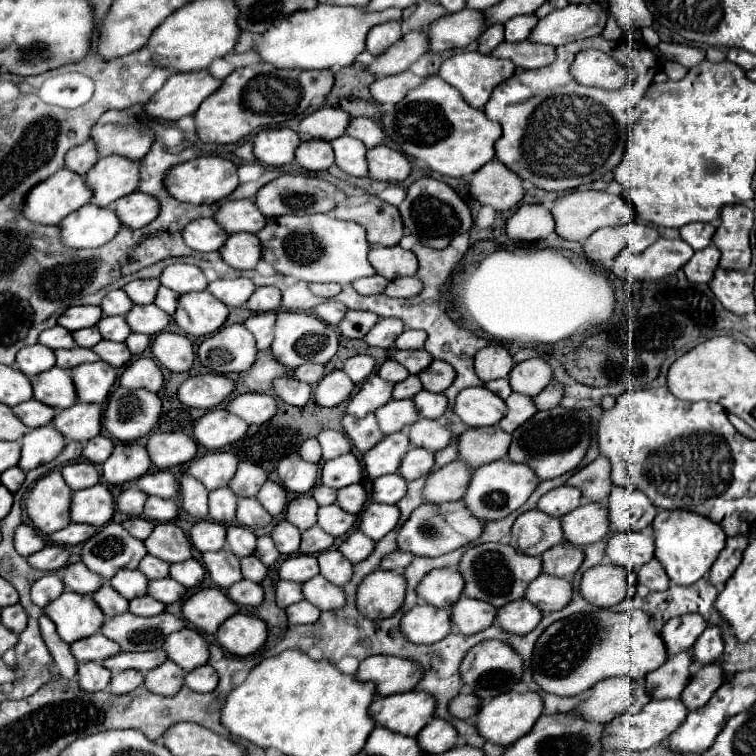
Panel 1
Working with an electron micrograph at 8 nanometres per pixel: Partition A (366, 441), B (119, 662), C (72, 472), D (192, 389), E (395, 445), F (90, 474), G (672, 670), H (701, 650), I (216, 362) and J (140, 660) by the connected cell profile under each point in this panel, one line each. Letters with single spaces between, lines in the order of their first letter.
A
B J
C F
D
E
G
H
I

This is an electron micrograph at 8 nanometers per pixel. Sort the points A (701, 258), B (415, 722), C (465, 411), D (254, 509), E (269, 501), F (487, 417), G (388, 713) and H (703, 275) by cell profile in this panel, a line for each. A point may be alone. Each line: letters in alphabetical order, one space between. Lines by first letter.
A H
B G
C F
D
E

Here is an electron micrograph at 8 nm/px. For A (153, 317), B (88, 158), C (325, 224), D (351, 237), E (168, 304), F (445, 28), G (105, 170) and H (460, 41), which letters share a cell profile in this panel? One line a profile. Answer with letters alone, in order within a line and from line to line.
A
B
C D
E
F H
G

